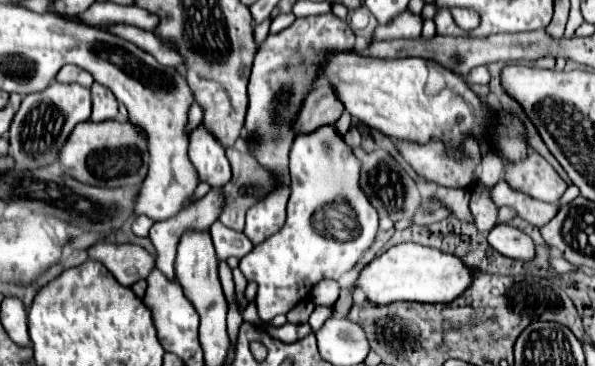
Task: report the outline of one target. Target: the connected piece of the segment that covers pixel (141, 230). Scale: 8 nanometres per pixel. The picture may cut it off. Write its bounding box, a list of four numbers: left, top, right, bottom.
[131,215,153,237]

